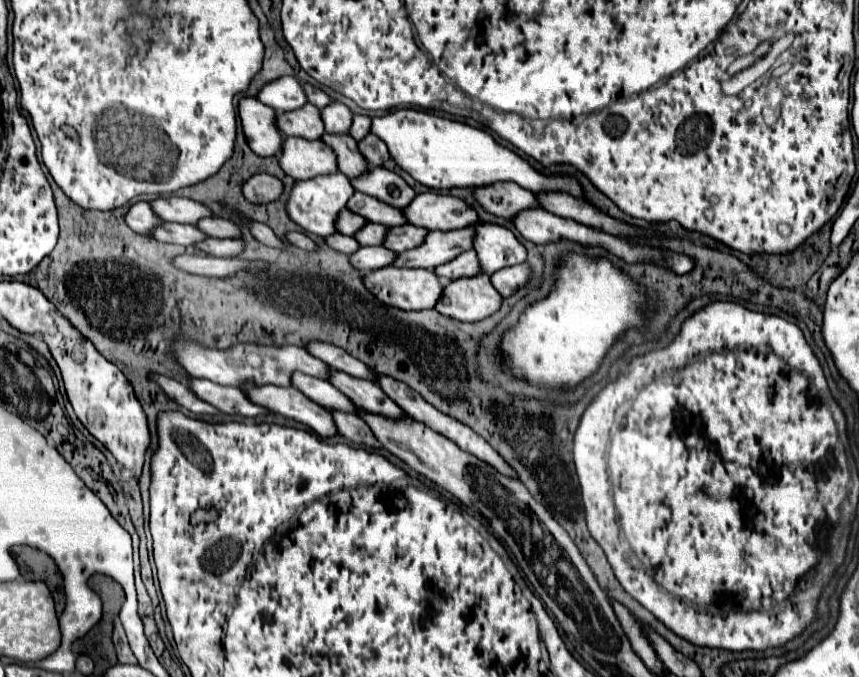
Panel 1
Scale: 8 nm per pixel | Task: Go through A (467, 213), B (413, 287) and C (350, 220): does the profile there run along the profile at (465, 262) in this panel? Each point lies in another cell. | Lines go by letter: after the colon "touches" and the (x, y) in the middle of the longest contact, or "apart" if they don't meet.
A: apart
B: touches (438, 276)
C: apart

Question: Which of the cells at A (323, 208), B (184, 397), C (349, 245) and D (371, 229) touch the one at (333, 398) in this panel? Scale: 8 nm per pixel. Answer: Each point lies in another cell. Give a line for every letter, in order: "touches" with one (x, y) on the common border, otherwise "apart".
A: apart
B: apart
C: apart
D: apart

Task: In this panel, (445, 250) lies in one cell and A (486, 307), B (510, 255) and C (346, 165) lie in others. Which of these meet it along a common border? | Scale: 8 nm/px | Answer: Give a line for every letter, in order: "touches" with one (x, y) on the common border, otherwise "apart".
A: apart
B: touches (472, 236)
C: apart

